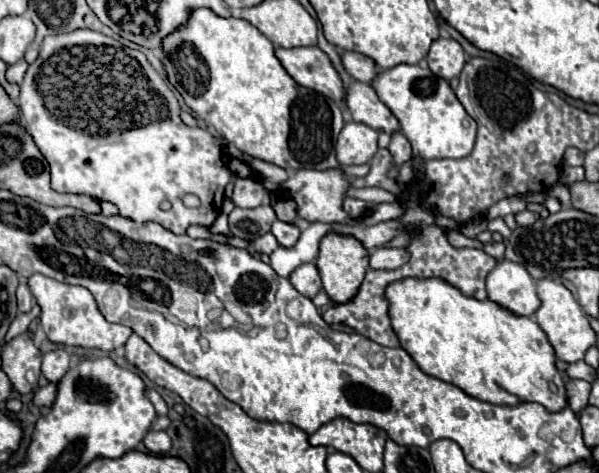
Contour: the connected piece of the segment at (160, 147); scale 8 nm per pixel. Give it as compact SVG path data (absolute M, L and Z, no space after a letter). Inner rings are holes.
M76 30L76 32L68 32L68 34L60 34L60 36L46 36L42 46L40 46L40 54L38 58L28 66L24 82L20 84L20 98L18 98L18 106L22 112L22 118L26 122L26 130L30 132L30 136L34 138L36 146L40 148L42 156L48 160L50 164L50 172L52 172L52 188L56 192L72 192L72 194L88 194L96 200L108 200L112 204L116 204L118 212L126 218L132 218L134 222L158 222L164 228L168 228L174 234L184 234L186 228L190 224L200 224L200 226L212 226L212 222L216 220L216 216L220 214L222 208L222 200L224 200L224 186L230 182L232 172L230 168L222 162L222 154L226 148L226 140L216 134L214 130L200 130L200 128L190 128L180 120L180 106L178 100L174 100L174 92L168 88L166 80L150 66L150 62L146 60L146 56L140 50L132 50L128 46L122 46L118 40L108 38L100 32L94 30ZM114 76L122 76L122 80L118 82ZM186 194L194 194L200 198L200 206L198 208L186 208L182 198ZM168 200L172 202L170 210L160 210L160 204Z

